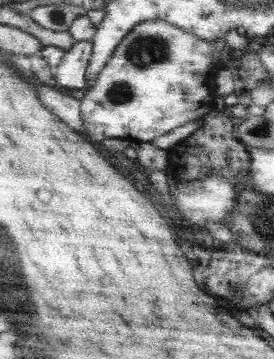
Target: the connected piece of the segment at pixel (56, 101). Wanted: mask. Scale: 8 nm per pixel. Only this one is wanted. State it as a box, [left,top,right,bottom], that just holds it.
[36,81,83,132]

